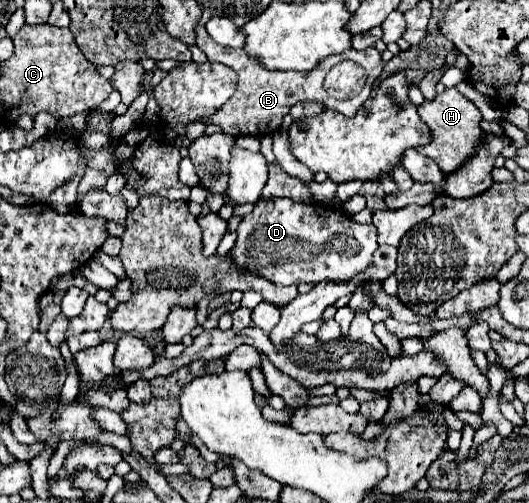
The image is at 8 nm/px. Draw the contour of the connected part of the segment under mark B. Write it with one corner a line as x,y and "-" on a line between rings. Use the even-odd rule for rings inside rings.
196,25
196,45
206,53
208,61
224,63
224,65
232,67
238,73
238,89
230,97
230,101
226,101
226,105
222,105
214,115
200,119
206,125
220,125
222,133
228,133
232,137
238,137
238,135
256,135
256,137
274,135
280,129
282,119
284,119
284,115
288,115
290,107
294,103
300,103
300,101
320,101
324,105
324,109
332,109
332,111
344,113
346,117
354,117
358,113
358,109
370,97
372,83
384,73
384,63
380,59
380,53
374,47
368,47
364,51
346,49
346,51
334,55
334,57
328,57
328,59
320,61
312,71
295,72
262,69
262,65
258,65
258,61
250,61
250,57
246,57
246,53
242,53
242,49
226,49
222,45
218,45
216,41
212,41
210,35
206,33
206,29
202,25
-
344,59
350,59
350,61
358,63
360,67
364,67
368,79
366,79
366,85
360,91
360,95
356,95
356,97
352,97
348,101
338,101
338,99
332,99
324,91
322,81
324,81
326,73
332,69
332,65
336,65
336,63
340,63

